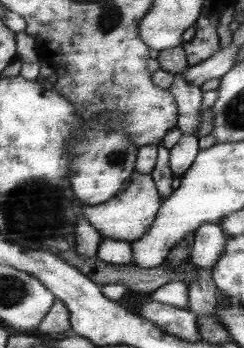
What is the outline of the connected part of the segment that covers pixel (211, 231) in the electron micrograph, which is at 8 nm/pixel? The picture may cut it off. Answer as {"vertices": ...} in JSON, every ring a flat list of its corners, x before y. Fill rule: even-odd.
{"vertices":[[204,223,195,228,192,242,188,262,195,268,206,270,217,263,225,247,221,228,214,223]]}

